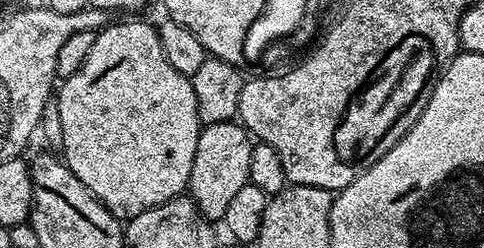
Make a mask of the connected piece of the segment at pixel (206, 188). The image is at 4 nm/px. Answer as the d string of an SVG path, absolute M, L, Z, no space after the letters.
M236 120L201 129L198 152L194 152L194 168L190 168L187 193L205 219L223 219L230 199L243 186L249 185L250 152L253 145L248 131Z

